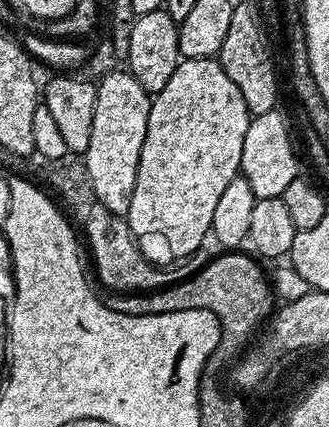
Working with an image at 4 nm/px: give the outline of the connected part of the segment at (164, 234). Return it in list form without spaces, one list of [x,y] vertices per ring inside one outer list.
[[[189,57],[180,60],[177,71],[169,75],[169,83],[161,87],[159,93],[151,97],[151,110],[149,111],[149,123],[145,127],[145,143],[141,147],[141,159],[137,163],[137,183],[133,187],[133,203],[129,203],[129,211],[125,220],[131,228],[131,236],[139,245],[139,250],[155,265],[164,267],[174,266],[174,261],[183,261],[194,258],[198,253],[201,243],[208,240],[211,224],[213,223],[213,211],[217,208],[217,202],[225,192],[225,186],[233,183],[235,177],[240,176],[239,164],[241,163],[241,147],[245,147],[245,131],[249,127],[252,114],[247,112],[245,99],[241,99],[241,91],[237,91],[237,83],[225,75],[222,65],[215,57]]]

